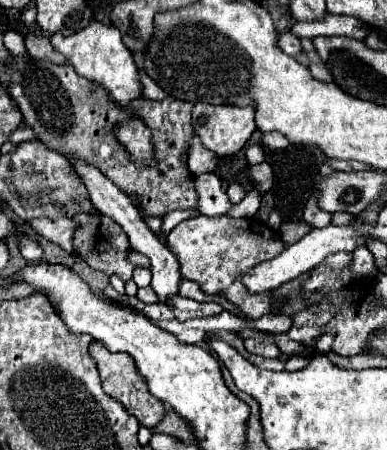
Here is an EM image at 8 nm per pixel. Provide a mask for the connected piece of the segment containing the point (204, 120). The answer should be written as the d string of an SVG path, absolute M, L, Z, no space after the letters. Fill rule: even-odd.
M196 103L192 109L192 123L204 147L218 157L226 157L238 153L254 133L254 113L254 107Z

